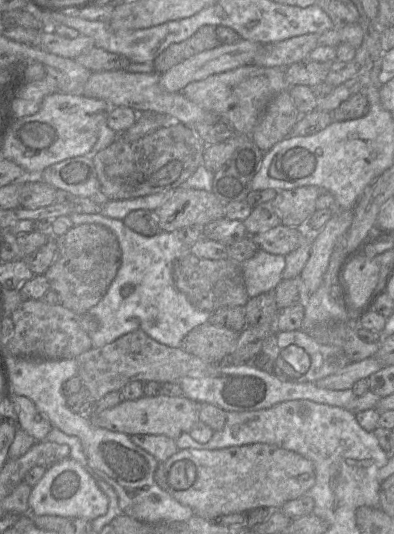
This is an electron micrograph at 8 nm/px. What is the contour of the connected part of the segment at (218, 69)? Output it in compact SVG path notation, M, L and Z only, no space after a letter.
M240 39L233 44L197 53L160 74L160 87L171 93L181 92L192 82L252 64L264 44Z

